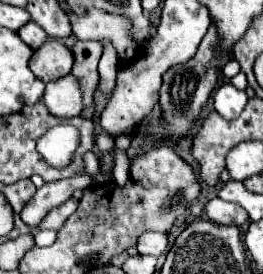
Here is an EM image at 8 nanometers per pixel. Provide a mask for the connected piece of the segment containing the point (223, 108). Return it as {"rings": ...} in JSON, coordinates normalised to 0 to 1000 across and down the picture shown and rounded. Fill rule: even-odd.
{"rings":[[[878,303],[840,310],[817,332],[810,361],[817,361],[817,405],[856,434],[894,434],[924,405],[924,391],[939,383],[932,332],[894,325]]]}

